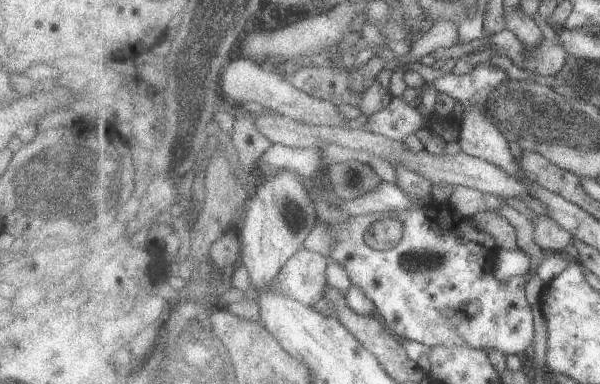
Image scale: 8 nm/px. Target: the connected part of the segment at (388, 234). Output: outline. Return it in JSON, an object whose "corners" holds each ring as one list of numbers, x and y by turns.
{"corners":[[386,216,376,219,375,224,368,230,366,241,370,247,380,251,390,251,402,241,405,225,396,216]]}

